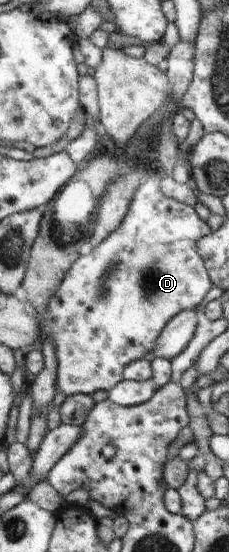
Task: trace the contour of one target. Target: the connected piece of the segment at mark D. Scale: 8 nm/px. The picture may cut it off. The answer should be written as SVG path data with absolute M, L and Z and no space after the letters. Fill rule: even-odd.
M150 174L150 177L139 184L136 193L132 195L132 201L130 201L130 207L128 207L128 213L122 221L122 225L118 229L114 230L112 235L108 235L104 241L100 242L100 245L93 247L92 251L87 255L81 255L74 261L73 267L69 269L68 275L62 281L61 287L57 289L57 293L54 293L52 299L49 302L49 309L44 318L40 320L40 339L43 337L50 337L52 339L52 345L54 345L54 355L56 355L57 363L57 377L56 377L56 392L61 392L65 397L71 395L84 394L92 395L95 391L110 391L117 383L124 380L123 377L126 367L134 361L140 361L141 359L150 358L150 355L154 353L154 345L158 343L158 337L162 335L162 330L166 327L166 324L173 319L174 316L178 316L182 312L194 311L198 306L203 305L204 298L210 288L213 286L212 278L209 276L209 272L205 267L205 259L198 253L198 241L202 237L206 237L213 229L207 224L207 221L202 221L196 213L195 207L186 205L186 203L180 202L173 198L169 198L162 192L160 188L160 181L163 174Z

